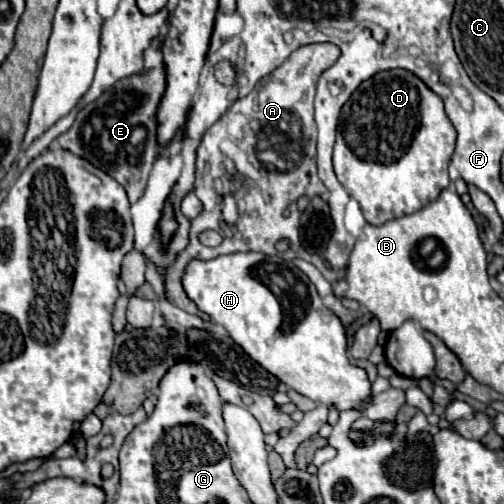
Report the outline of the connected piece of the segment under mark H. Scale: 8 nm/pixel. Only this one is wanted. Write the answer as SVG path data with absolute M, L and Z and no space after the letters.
M237 252L219 256L215 260L193 260L183 276L183 286L187 296L211 316L215 324L227 328L231 338L265 370L275 374L283 384L293 388L295 392L321 402L325 406L333 406L335 410L351 410L371 406L371 382L367 372L351 362L347 354L347 332L341 320L319 302L319 294L311 280L289 260L281 256L265 256L257 252Z

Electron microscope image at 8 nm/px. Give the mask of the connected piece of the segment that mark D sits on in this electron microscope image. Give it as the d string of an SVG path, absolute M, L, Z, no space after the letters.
M403 68L383 70L383 72L377 72L371 80L365 80L365 82L351 94L351 98L347 100L347 104L343 106L341 118L339 118L339 126L337 126L335 150L333 150L333 168L335 168L335 174L337 174L339 182L343 184L343 188L359 202L365 220L367 220L369 224L379 226L379 224L385 224L385 222L389 222L389 220L395 220L395 218L401 218L401 216L419 212L419 210L425 208L429 202L437 200L437 196L451 184L449 174L447 174L447 168L449 168L451 154L453 154L453 150L455 150L455 140L457 140L457 132L455 132L451 120L449 120L447 114L445 114L443 100L441 100L435 92L431 92L431 88L427 88L427 84L423 84L423 80L419 80L413 72L407 72L407 70L403 70Z

